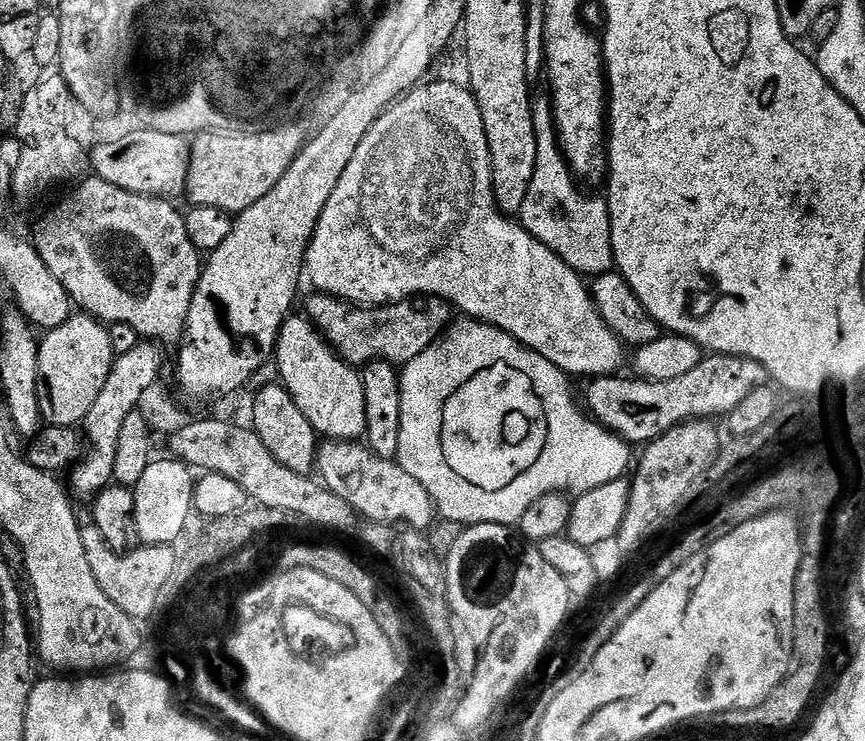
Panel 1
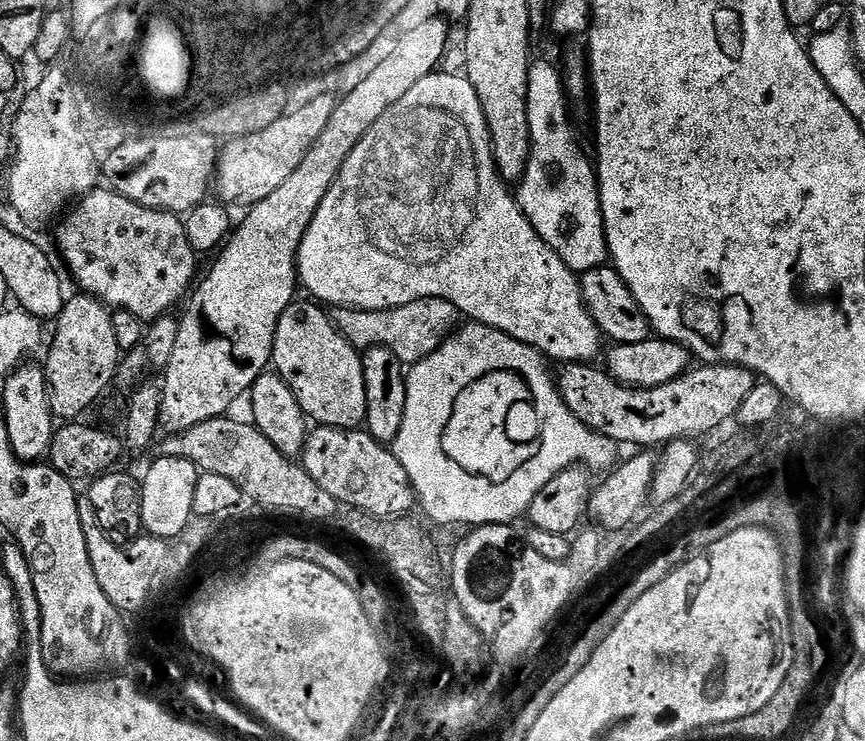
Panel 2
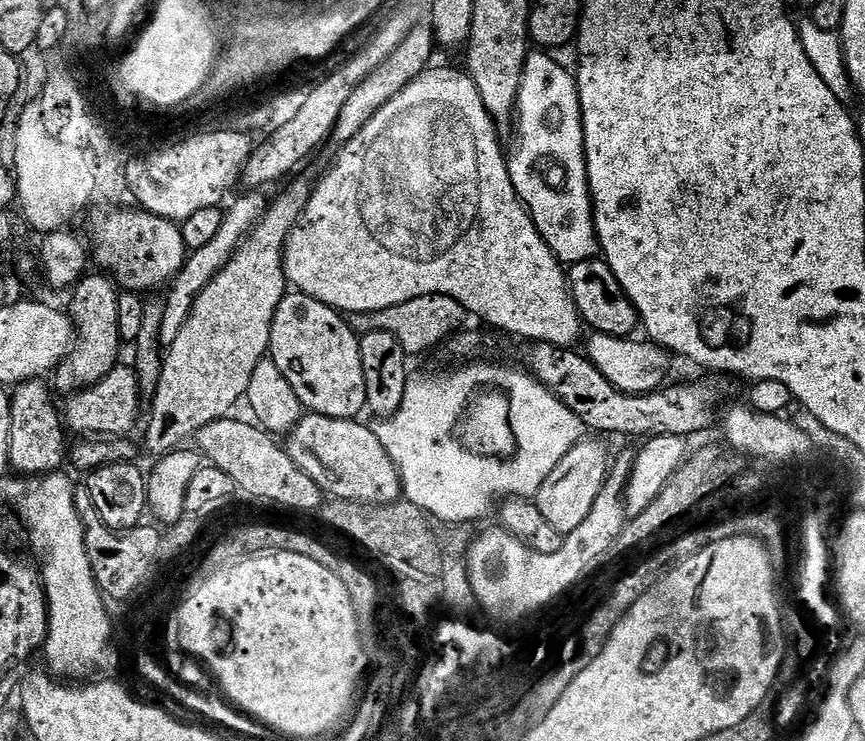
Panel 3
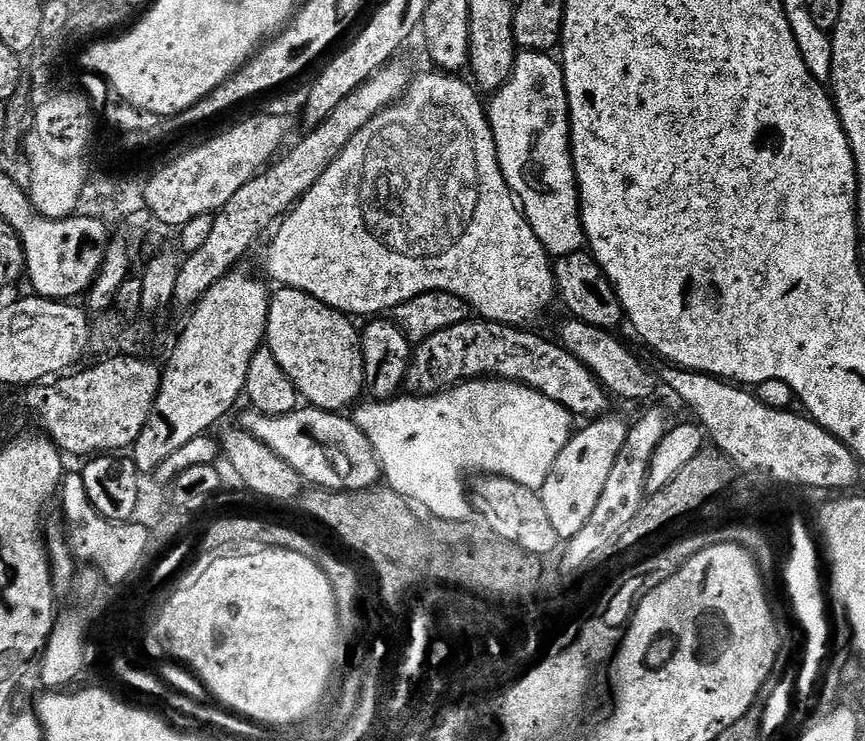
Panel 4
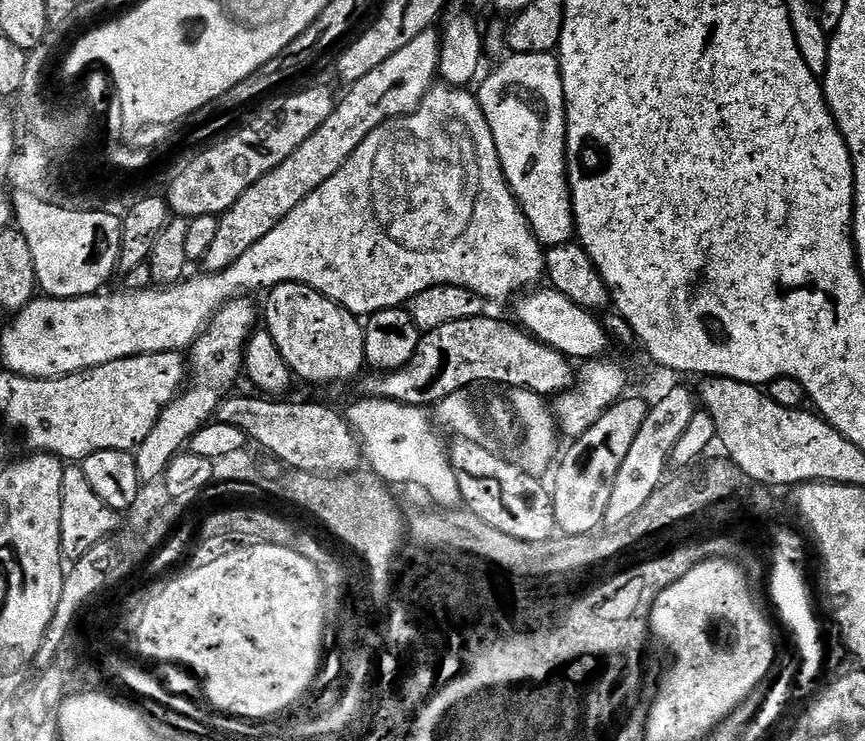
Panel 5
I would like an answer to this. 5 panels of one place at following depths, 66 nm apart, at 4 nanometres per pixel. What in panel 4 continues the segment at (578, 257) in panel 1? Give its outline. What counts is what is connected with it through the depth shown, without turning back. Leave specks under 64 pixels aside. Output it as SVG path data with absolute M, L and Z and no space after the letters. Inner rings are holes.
M533 50L519 51L510 78L487 101L488 125L496 143L496 153L508 189L516 197L520 211L530 222L530 230L542 242L549 257L574 254L585 247L584 223L580 217L580 191L572 161L572 130L568 118L568 95L564 85L564 69L553 55Z

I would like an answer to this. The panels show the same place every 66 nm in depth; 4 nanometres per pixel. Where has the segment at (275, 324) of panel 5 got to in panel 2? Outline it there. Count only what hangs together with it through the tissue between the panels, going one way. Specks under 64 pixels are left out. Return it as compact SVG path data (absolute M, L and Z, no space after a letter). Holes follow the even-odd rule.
M300 303L291 304L278 318L272 347L275 371L294 390L298 406L302 406L313 425L360 428L366 418L366 378L362 378L361 353L337 330L336 320L328 317L319 303Z

